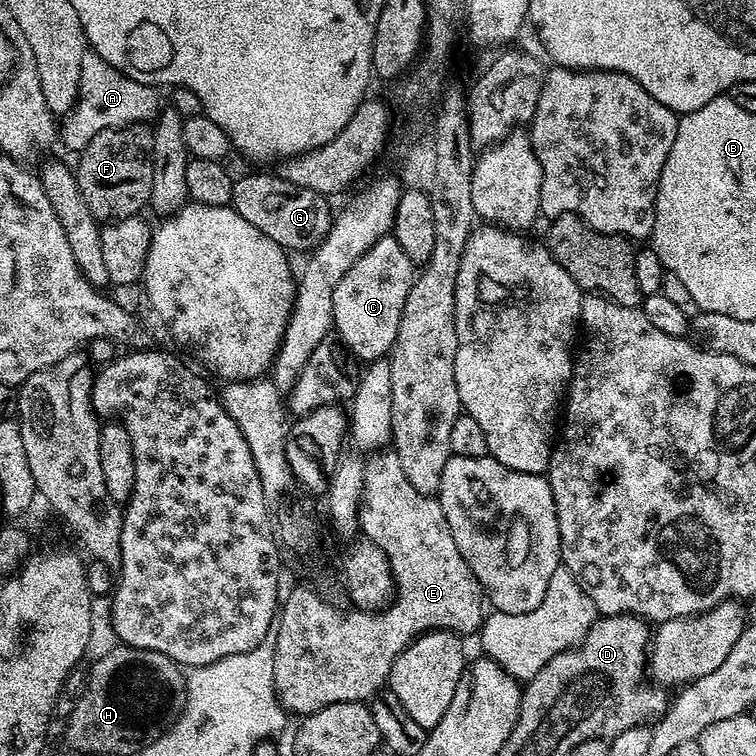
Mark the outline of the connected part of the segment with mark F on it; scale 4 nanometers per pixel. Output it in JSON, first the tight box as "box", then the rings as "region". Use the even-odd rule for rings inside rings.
{"box":[74,123,153,222],"region":[[[147,123],[102,130],[102,134],[94,134],[94,138],[90,138],[86,150],[79,152],[77,160],[80,161],[74,164],[76,181],[86,206],[90,206],[90,214],[94,214],[97,221],[111,222],[135,216],[141,211],[140,207],[148,204],[152,185],[152,134],[153,129]]]}

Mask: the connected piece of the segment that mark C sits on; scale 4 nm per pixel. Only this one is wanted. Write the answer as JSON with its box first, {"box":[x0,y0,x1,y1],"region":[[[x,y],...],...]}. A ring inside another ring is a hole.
{"box":[332,234,414,362],"region":[[[389,234],[374,242],[374,246],[346,270],[346,278],[342,278],[334,290],[332,322],[335,335],[340,335],[339,343],[363,362],[385,359],[396,340],[402,306],[406,306],[406,294],[410,294],[413,279],[414,266],[395,238]]]}

